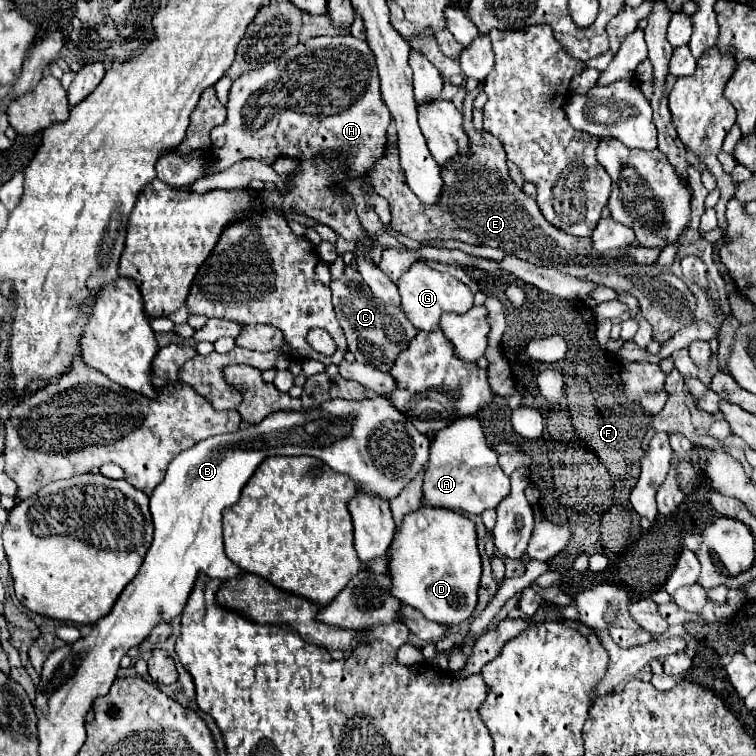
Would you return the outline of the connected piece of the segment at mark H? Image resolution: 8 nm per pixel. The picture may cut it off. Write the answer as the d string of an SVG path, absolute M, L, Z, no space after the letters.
M314 36L306 44L288 48L280 58L276 58L276 62L244 72L232 82L226 108L226 122L212 130L212 158L206 160L200 152L192 152L188 156L182 156L180 152L164 154L156 162L158 180L168 182L170 186L190 186L194 180L204 178L208 170L220 172L246 158L274 164L280 156L290 156L300 162L320 156L330 168L338 168L344 178L356 180L370 172L374 162L384 156L386 128L392 122L392 116L380 98L376 56L368 48L366 40L358 40L354 36Z

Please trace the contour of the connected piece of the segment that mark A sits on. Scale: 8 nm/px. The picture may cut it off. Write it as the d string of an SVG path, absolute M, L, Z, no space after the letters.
M460 418L434 434L430 448L430 462L424 472L424 498L422 498L424 506L482 514L486 508L496 508L498 502L504 498L504 494L508 494L508 476L498 466L498 454L488 448L482 426L478 424L476 418Z

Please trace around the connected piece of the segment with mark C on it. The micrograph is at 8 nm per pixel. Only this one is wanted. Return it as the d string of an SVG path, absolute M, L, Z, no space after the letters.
M332 280L330 290L336 318L346 334L348 350L356 356L356 362L370 364L378 370L388 372L392 368L392 362L396 360L396 354L404 350L404 346L408 346L408 342L414 338L416 328L408 322L400 308L380 302L364 284L356 286L342 280Z

